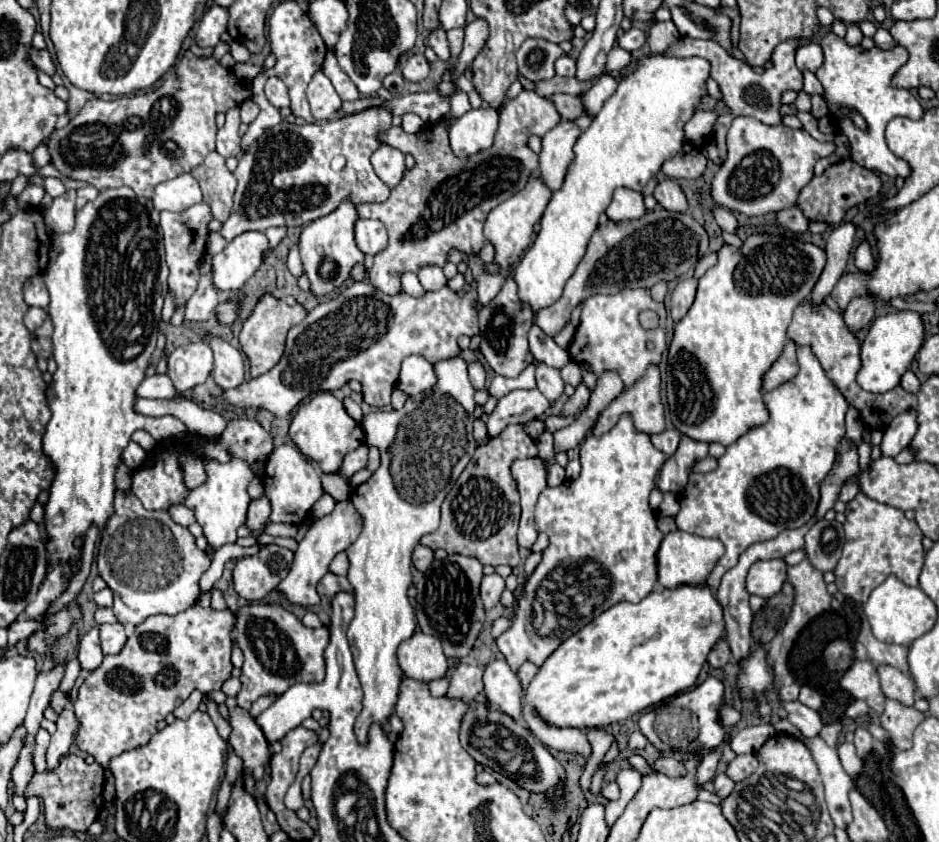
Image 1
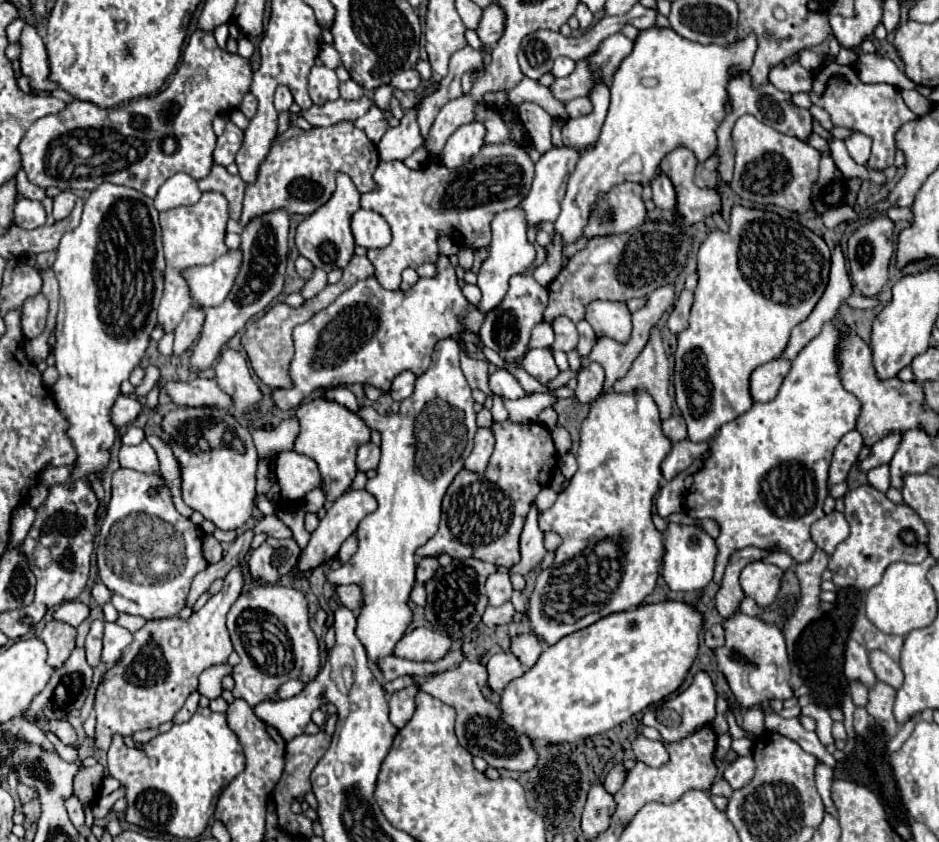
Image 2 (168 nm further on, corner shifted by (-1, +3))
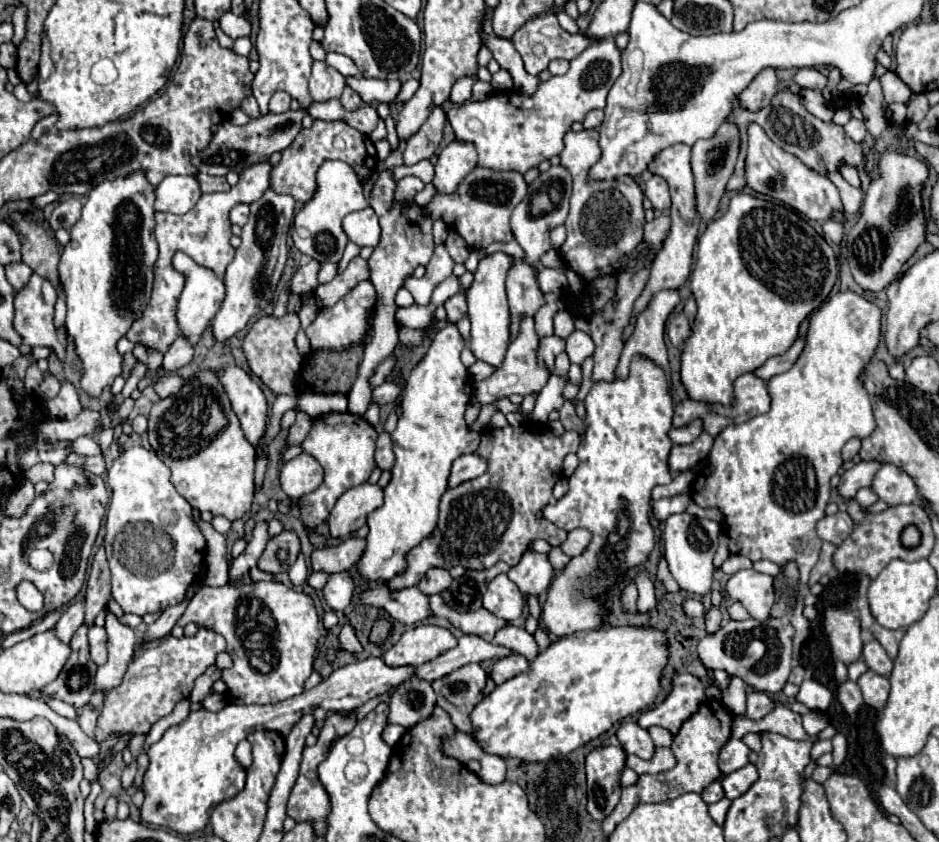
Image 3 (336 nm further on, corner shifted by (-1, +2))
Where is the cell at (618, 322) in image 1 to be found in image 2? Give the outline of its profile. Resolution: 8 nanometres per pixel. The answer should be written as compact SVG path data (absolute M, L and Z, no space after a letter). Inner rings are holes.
M596 300L588 306L588 324L596 330L596 336L608 336L618 342L626 342L632 332L630 312L624 302L602 302Z

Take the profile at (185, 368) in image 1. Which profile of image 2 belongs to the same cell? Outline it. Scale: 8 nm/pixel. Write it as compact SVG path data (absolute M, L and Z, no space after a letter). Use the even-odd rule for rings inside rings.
M272 210L268 214L262 214L260 218L252 218L252 222L244 226L240 234L242 238L240 272L224 304L204 310L206 320L202 326L202 334L200 334L200 340L192 346L192 358L190 358L190 368L194 372L206 370L218 358L222 346L238 330L242 330L252 316L260 314L266 306L270 306L272 300L276 300L276 296L282 292L286 258L288 258L288 226L290 226L288 210Z

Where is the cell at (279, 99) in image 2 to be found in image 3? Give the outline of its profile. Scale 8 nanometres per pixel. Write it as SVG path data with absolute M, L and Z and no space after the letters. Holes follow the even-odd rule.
M276 91L270 99L270 111L272 113L284 113L290 109L290 95L286 91Z

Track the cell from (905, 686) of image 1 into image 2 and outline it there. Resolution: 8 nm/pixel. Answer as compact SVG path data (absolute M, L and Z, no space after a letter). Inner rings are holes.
M872 650L868 654L870 658L870 668L876 674L878 680L890 684L892 688L900 688L904 682L904 674L898 662L894 662L888 654L884 654L882 650Z

